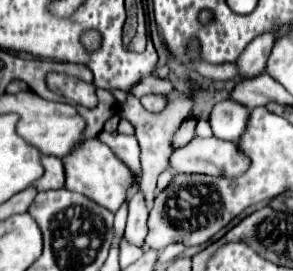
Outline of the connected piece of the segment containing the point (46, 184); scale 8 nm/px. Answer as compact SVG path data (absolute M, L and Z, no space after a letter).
M42 156L40 158L44 166L44 176L34 182L36 190L52 190L64 186L64 166L62 160L56 156Z

